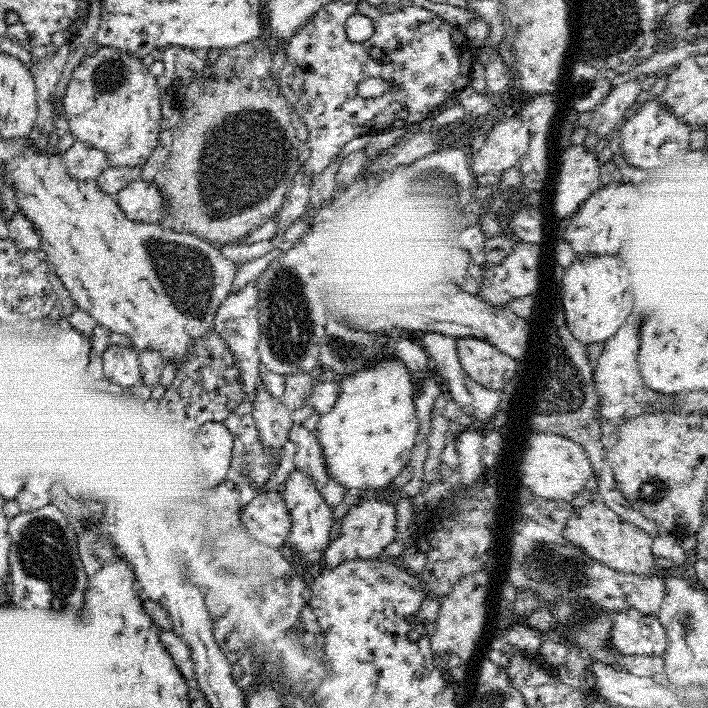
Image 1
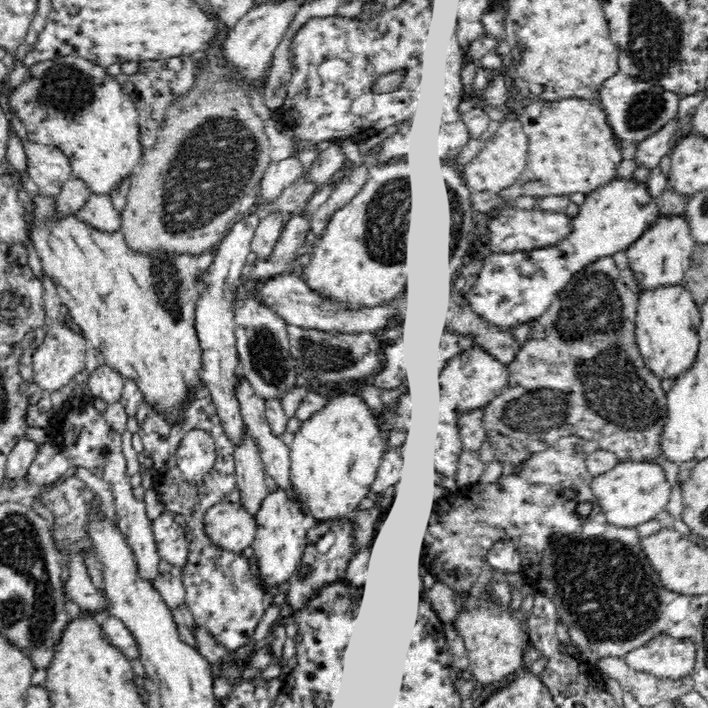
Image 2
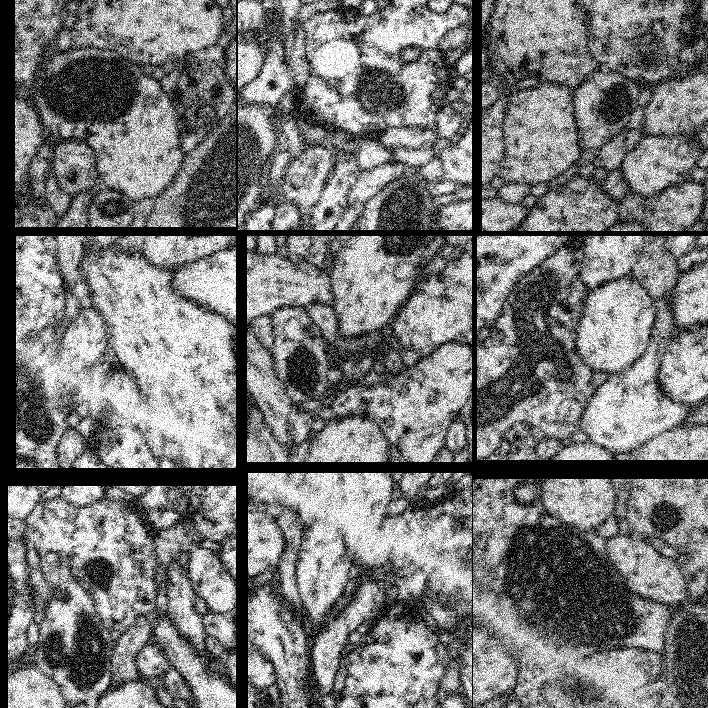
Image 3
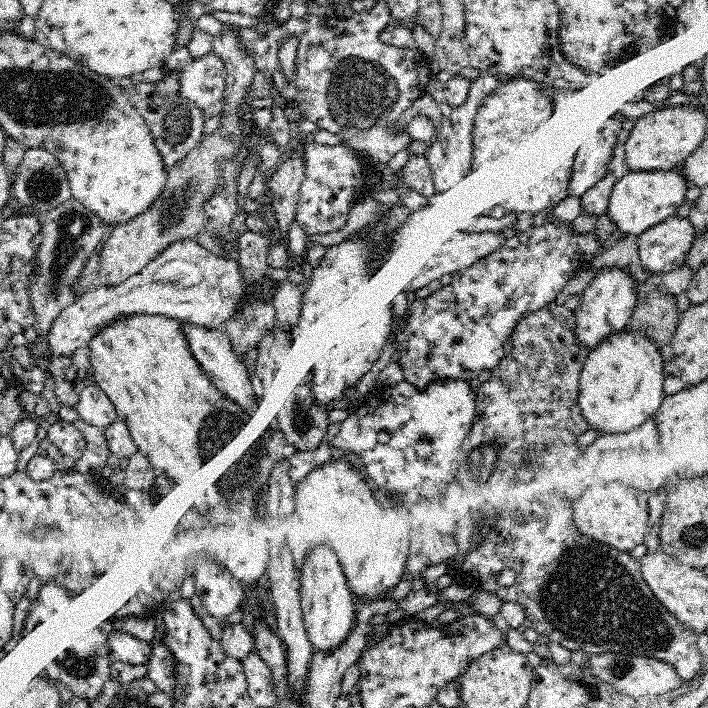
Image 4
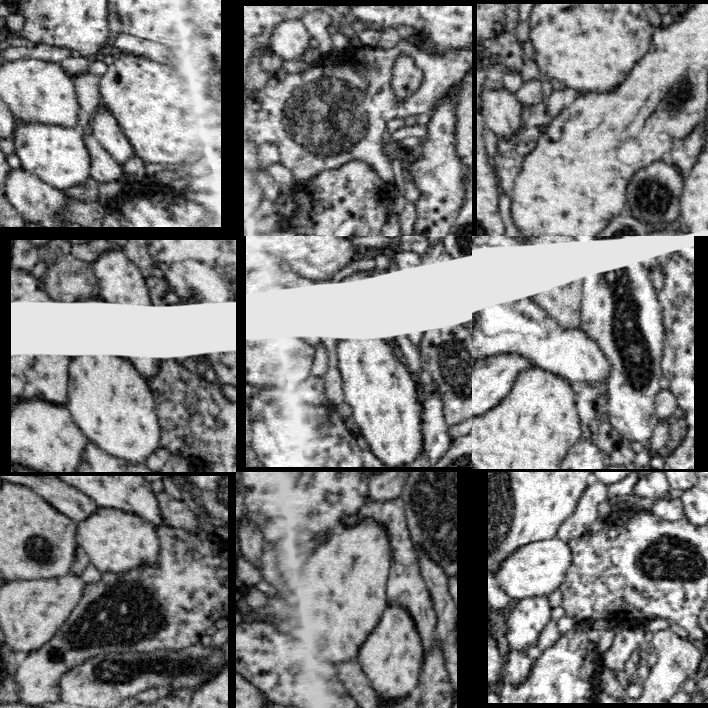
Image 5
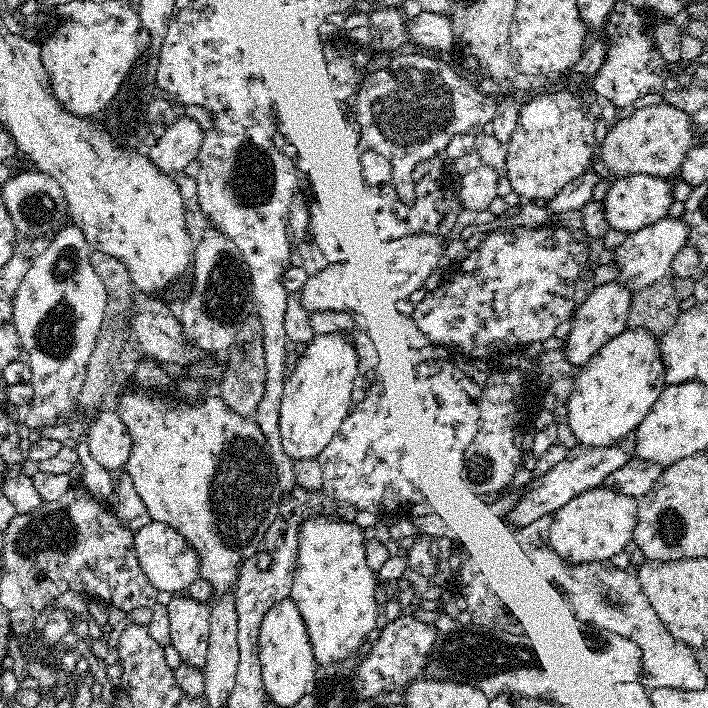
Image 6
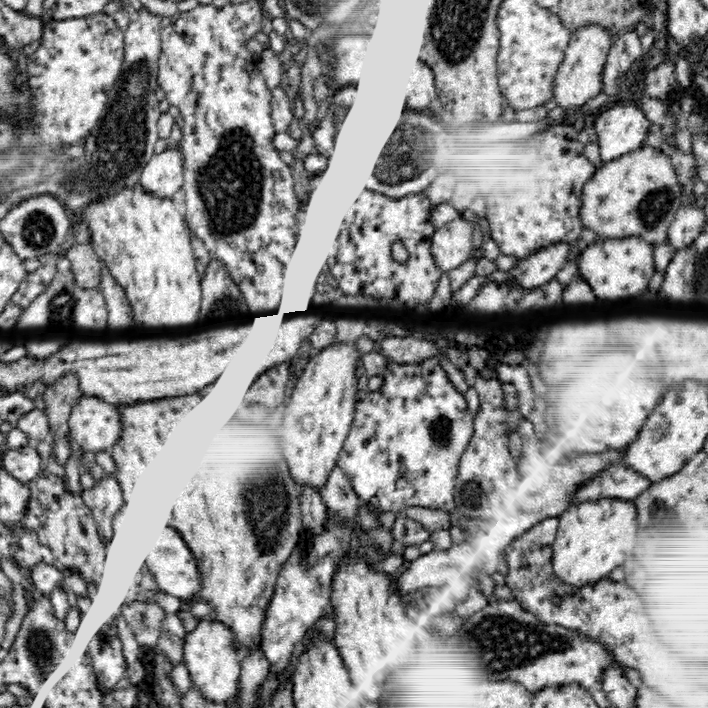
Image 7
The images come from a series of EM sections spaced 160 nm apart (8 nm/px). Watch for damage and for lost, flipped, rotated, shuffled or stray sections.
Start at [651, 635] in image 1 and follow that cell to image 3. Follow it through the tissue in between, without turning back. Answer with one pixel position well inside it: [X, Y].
[632, 668]

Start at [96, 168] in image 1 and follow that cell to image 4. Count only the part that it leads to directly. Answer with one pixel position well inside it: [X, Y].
[42, 183]

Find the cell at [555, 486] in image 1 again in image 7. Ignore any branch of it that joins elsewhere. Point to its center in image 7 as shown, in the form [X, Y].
[593, 540]

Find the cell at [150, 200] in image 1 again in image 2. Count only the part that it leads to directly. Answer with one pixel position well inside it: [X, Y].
[100, 211]

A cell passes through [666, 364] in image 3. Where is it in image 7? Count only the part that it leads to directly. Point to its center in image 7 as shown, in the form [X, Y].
[684, 419]

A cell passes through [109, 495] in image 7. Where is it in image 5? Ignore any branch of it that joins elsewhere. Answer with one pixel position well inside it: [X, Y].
[578, 522]

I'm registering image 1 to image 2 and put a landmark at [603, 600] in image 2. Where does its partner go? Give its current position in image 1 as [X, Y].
[550, 588]

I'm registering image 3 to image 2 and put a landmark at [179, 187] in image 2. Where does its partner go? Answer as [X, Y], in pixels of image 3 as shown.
[211, 176]

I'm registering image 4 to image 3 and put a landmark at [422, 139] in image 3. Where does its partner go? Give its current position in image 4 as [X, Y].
[402, 136]

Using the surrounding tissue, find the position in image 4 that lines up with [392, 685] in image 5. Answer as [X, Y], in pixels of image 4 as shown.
[329, 659]

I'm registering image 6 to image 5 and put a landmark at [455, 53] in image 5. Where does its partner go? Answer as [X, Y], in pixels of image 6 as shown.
[237, 59]

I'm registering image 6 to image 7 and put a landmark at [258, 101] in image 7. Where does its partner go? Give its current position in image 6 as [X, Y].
[266, 101]

